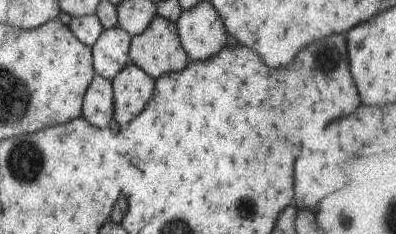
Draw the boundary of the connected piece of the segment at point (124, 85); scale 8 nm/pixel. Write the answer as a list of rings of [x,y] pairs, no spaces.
[[[133,63],[113,78],[115,92],[115,121],[119,126],[129,124],[141,114],[155,94],[155,78]]]

